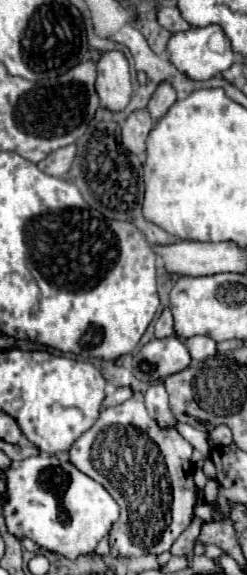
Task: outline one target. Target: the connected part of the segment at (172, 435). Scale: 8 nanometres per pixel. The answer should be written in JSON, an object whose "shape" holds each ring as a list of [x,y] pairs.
{"shape":[[[136,392],[130,400],[122,402],[116,408],[104,408],[96,424],[72,444],[70,462],[86,476],[100,482],[120,504],[120,518],[108,534],[110,548],[116,548],[120,558],[170,552],[170,546],[190,526],[194,518],[196,486],[192,480],[192,444],[184,440],[178,430],[160,430],[156,426],[156,422],[148,418],[144,396],[140,392]]]}

